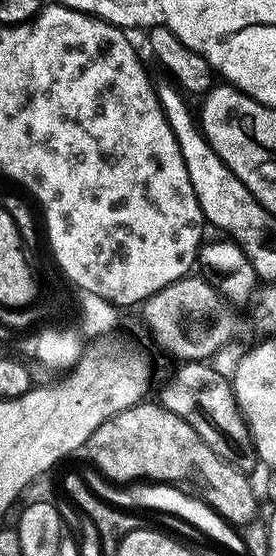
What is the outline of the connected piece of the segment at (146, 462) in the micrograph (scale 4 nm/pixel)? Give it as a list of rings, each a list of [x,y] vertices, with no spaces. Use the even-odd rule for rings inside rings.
[[[151,400],[126,409],[117,416],[109,417],[90,436],[85,452],[96,470],[115,484],[154,482],[181,484],[187,480],[195,485],[194,493],[208,505],[219,511],[221,517],[232,526],[242,528],[254,521],[259,502],[251,487],[250,477],[223,458],[201,439],[189,422],[169,412],[162,403]]]

